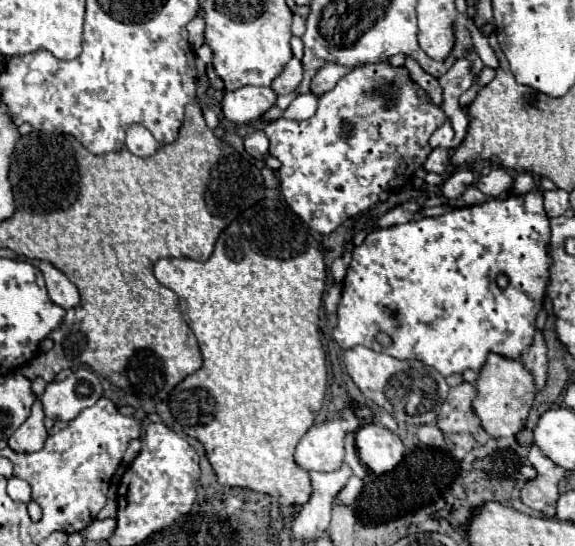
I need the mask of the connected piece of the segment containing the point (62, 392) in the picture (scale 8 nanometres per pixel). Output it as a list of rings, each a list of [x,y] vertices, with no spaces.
[[[87,367],[73,371],[67,379],[49,383],[41,395],[43,411],[51,419],[73,421],[83,409],[95,405],[103,397],[99,375]]]

